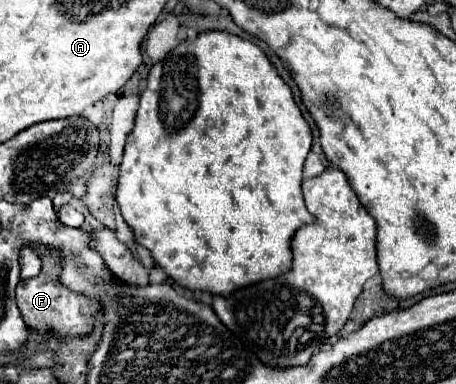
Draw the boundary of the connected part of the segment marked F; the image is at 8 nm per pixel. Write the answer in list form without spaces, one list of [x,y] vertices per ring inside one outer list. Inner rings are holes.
[[[56,250],[42,254],[42,272],[36,278],[22,280],[16,286],[16,302],[22,312],[22,318],[28,326],[40,330],[40,332],[60,332],[64,334],[86,334],[92,330],[92,314],[98,310],[98,302],[90,302],[80,294],[74,294],[66,290],[58,276],[60,276],[60,254]]]

